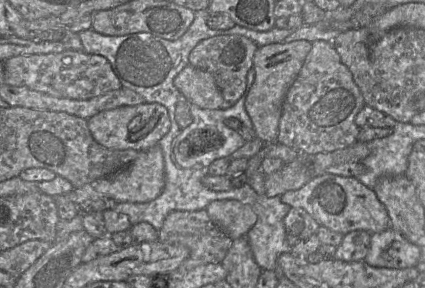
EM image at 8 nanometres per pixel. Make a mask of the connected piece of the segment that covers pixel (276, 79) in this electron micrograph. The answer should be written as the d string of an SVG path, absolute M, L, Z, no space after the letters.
M298 40L257 48L253 58L255 80L246 97L245 109L253 123L254 138L262 143L278 142L279 120L285 96L297 78L311 46L312 43L306 40Z

